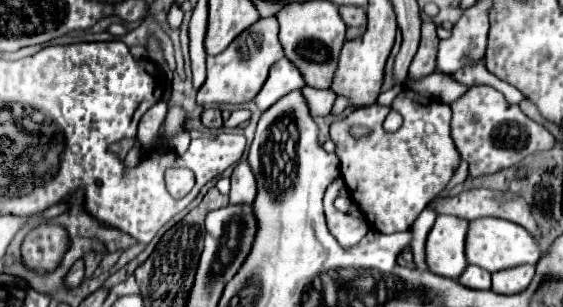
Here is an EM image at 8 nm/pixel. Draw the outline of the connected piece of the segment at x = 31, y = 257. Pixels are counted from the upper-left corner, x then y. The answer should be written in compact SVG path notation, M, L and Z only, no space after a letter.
M42 223L34 227L22 241L24 267L46 275L52 273L70 247L68 231L56 223Z

